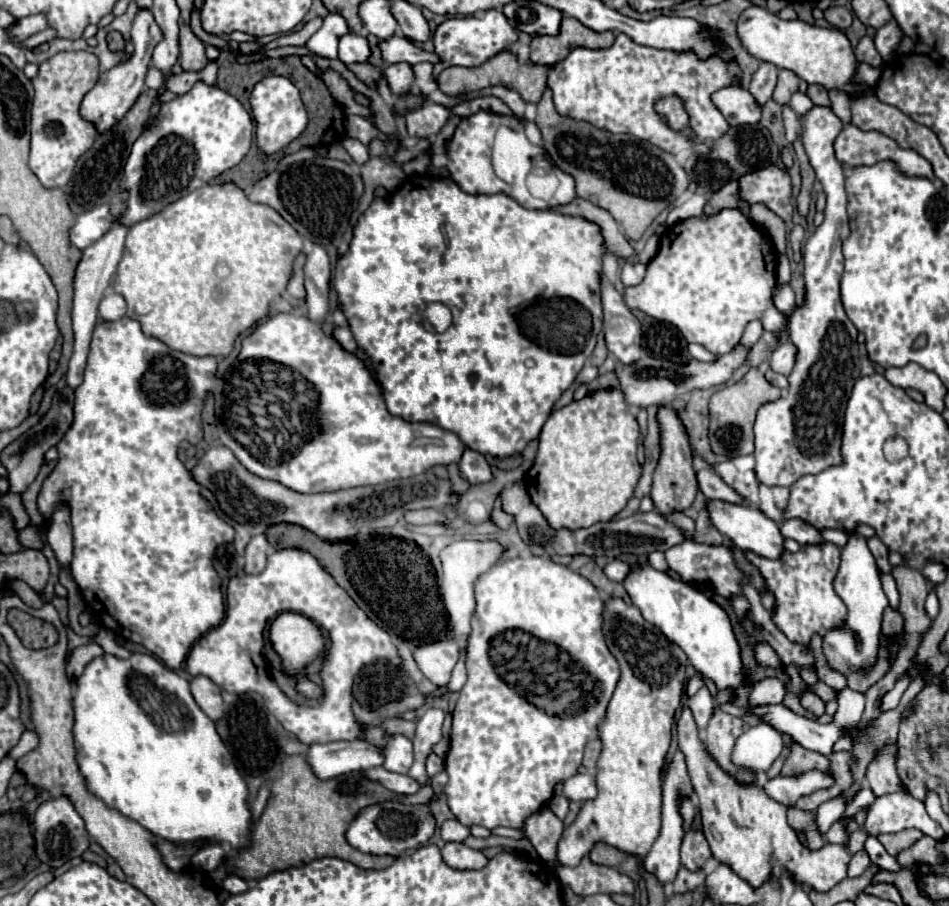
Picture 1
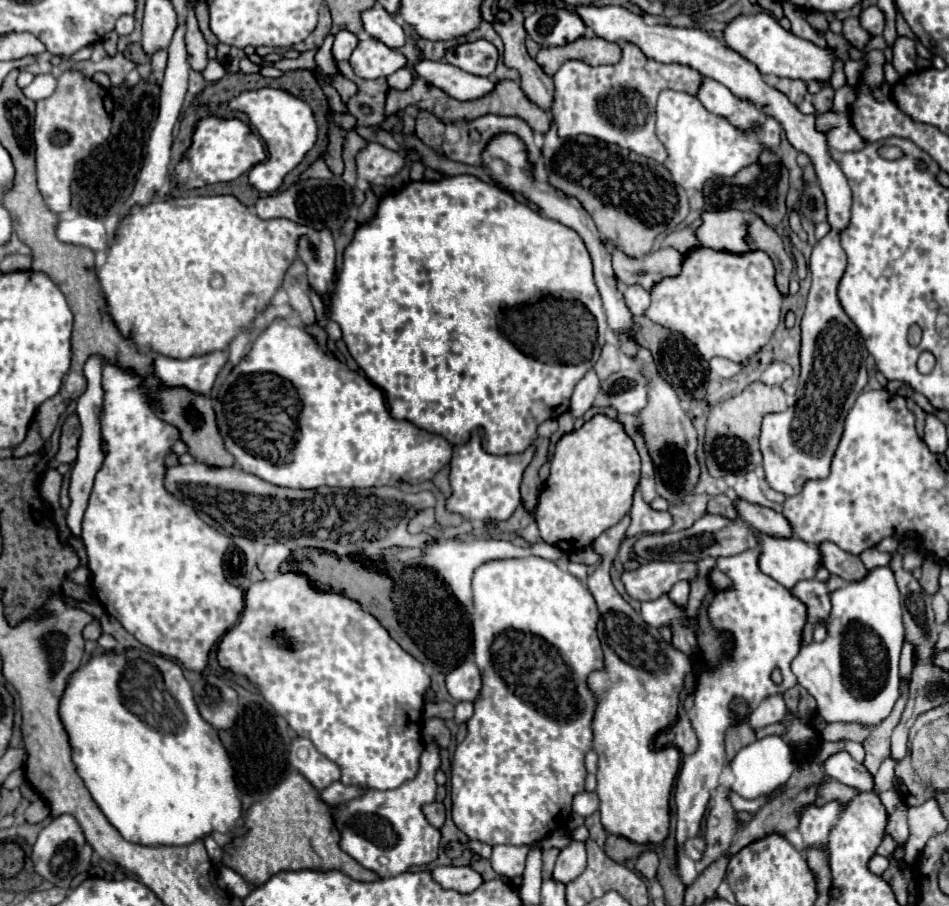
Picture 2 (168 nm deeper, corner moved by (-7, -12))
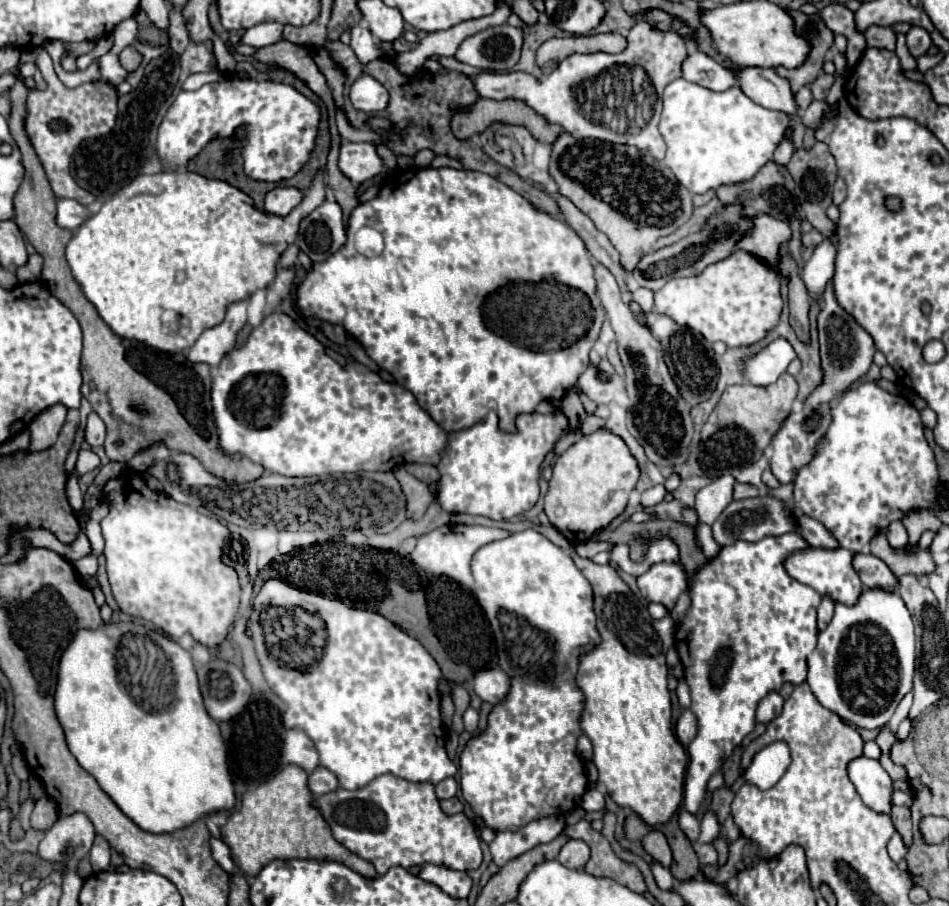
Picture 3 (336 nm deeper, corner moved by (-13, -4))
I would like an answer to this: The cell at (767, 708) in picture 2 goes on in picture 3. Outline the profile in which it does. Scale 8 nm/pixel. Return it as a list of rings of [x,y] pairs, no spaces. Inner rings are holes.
[[[770,692],[766,698],[760,700],[756,710],[756,720],[768,724],[770,720],[774,720],[774,716],[778,716],[778,712],[782,712],[782,706],[784,706],[784,698],[778,692]]]

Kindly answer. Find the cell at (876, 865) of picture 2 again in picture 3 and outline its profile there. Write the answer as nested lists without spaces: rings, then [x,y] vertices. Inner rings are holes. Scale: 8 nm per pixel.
[[[898,832],[888,842],[888,854],[896,864],[900,864],[904,860],[904,856],[906,856],[906,844],[904,844],[904,840],[902,840],[902,836]]]

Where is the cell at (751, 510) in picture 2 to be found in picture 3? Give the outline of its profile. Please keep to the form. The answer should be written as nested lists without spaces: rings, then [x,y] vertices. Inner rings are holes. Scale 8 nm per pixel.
[[[798,516],[798,532],[808,540],[812,548],[838,548],[838,540],[816,520],[808,516]]]

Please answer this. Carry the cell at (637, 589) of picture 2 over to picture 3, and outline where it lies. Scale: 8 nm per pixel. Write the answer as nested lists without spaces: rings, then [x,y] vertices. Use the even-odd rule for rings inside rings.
[[[660,562],[638,576],[638,588],[648,602],[664,604],[672,612],[678,596],[686,590],[686,576],[678,564]]]

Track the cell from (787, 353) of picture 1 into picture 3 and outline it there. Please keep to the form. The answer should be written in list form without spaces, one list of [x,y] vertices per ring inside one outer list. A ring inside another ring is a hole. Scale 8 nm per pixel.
[[[776,338],[768,346],[764,346],[758,354],[746,358],[744,362],[744,378],[754,386],[768,386],[778,380],[782,372],[786,372],[788,364],[796,358],[794,348],[786,338]]]

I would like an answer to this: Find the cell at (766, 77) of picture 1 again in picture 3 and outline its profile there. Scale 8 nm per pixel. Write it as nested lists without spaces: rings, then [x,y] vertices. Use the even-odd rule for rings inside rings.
[[[784,138],[784,140],[782,140],[782,144],[780,144],[780,146],[776,148],[776,152],[774,152],[774,162],[776,162],[776,164],[786,166],[786,164],[790,162],[792,152],[794,152],[794,144],[792,144],[792,142],[788,142],[788,140]]]

